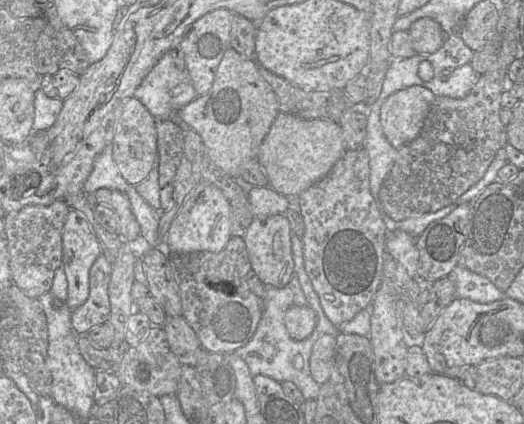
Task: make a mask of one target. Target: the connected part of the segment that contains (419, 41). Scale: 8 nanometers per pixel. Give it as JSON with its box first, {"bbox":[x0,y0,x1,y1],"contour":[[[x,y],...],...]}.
{"bbox":[408,17,447,55],"contour":[[[429,17],[415,21],[408,32],[412,47],[419,55],[430,55],[438,51],[443,46],[447,36],[440,24]]]}

